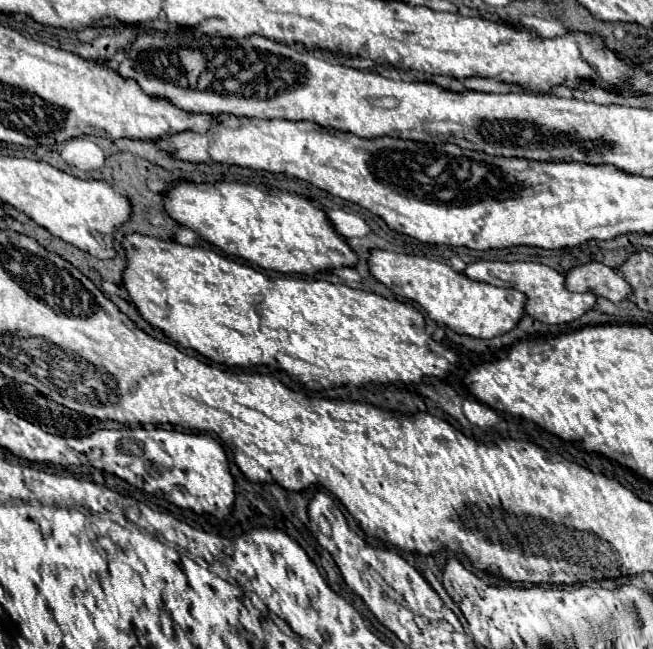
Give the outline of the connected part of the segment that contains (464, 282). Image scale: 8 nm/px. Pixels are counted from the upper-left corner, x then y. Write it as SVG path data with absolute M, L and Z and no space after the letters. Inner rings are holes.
M374 249L370 253L368 263L370 263L370 273L380 283L384 283L396 295L420 303L434 321L448 325L460 335L492 339L512 331L518 325L518 321L526 315L524 293L508 287L496 287L482 281L472 281L464 277L464 273L458 273L452 267L426 257Z

